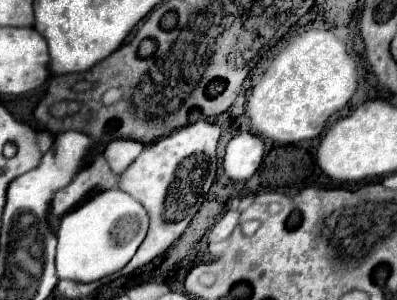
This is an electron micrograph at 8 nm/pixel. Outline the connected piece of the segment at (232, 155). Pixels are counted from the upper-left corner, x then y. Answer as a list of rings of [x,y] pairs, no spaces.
[[[242,132],[234,136],[226,146],[226,154],[222,160],[224,174],[234,182],[244,182],[260,168],[262,158],[264,158],[262,138],[250,132]]]

